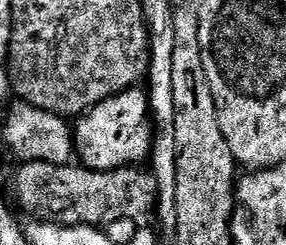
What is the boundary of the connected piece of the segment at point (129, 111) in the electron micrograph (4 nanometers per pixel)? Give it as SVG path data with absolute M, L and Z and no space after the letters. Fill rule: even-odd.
M131 87L123 93L109 97L95 109L77 118L72 132L77 160L88 169L125 169L145 162L150 156L155 134L147 90L142 87Z

